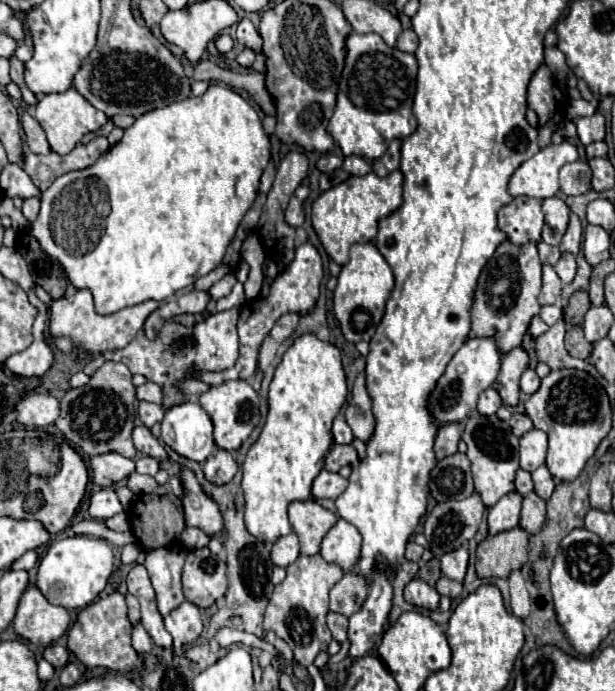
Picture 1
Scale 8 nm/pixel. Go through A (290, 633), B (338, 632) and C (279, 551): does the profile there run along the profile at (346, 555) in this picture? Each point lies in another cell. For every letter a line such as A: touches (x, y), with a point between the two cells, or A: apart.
A: touches (331, 563)
B: apart
C: apart

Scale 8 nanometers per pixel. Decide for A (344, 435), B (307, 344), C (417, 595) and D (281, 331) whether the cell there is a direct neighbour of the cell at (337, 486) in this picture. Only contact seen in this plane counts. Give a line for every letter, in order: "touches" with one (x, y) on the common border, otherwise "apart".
A: apart
B: touches (313, 480)
C: apart
D: apart

